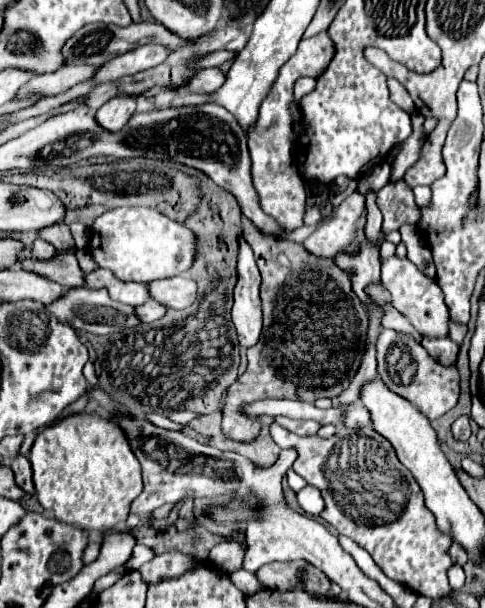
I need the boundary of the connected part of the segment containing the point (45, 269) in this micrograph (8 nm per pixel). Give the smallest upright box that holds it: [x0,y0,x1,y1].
[21,252,85,288]

